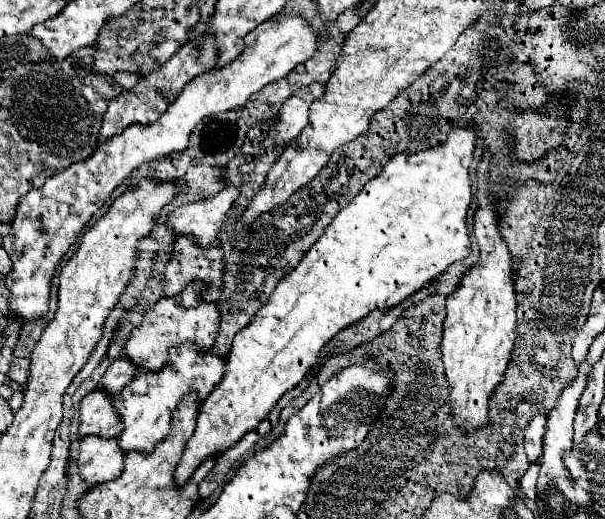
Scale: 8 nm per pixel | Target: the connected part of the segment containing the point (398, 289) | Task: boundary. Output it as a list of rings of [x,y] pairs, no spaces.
[[[470,123],[466,127],[452,127],[450,133],[448,133],[448,139],[444,143],[440,143],[438,147],[432,147],[432,149],[426,149],[426,151],[416,151],[416,153],[410,153],[410,151],[404,151],[404,153],[398,153],[394,155],[382,175],[378,175],[376,179],[372,179],[370,183],[366,183],[364,191],[358,193],[338,215],[336,219],[330,223],[330,227],[326,227],[324,235],[318,239],[318,243],[314,243],[314,247],[306,253],[306,257],[300,261],[300,265],[286,277],[286,281],[282,285],[278,285],[272,293],[272,297],[268,299],[266,307],[262,307],[262,311],[258,311],[258,315],[254,315],[254,319],[250,321],[250,327],[244,327],[236,337],[234,337],[234,343],[232,343],[232,351],[228,353],[226,357],[226,375],[222,379],[222,383],[206,397],[206,401],[202,403],[200,407],[200,413],[198,413],[198,423],[196,423],[196,431],[194,435],[188,439],[186,447],[184,447],[184,453],[182,453],[182,459],[174,471],[174,479],[178,485],[184,485],[190,475],[196,471],[196,467],[208,457],[208,455],[216,455],[216,453],[222,453],[226,451],[228,447],[232,447],[242,435],[246,435],[248,431],[252,431],[270,411],[272,407],[278,403],[278,399],[290,391],[292,387],[296,387],[304,377],[306,373],[318,365],[318,355],[320,355],[320,349],[332,339],[336,337],[342,329],[362,321],[370,311],[374,309],[390,309],[394,305],[398,305],[402,299],[406,299],[406,295],[412,295],[414,291],[422,289],[424,285],[428,285],[430,281],[434,281],[442,271],[446,271],[446,267],[450,267],[452,263],[456,261],[462,261],[470,255],[470,237],[468,237],[468,229],[466,229],[466,213],[470,209],[470,203],[472,203],[472,187],[470,187],[470,163],[472,163],[472,155],[474,155],[474,149],[476,149],[476,141],[478,141],[478,135],[476,135],[476,125]]]

